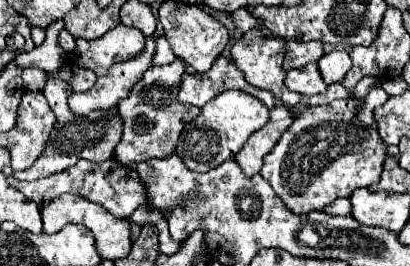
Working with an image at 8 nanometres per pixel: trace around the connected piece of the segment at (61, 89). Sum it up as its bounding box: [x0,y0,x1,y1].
[17,79,121,181]

